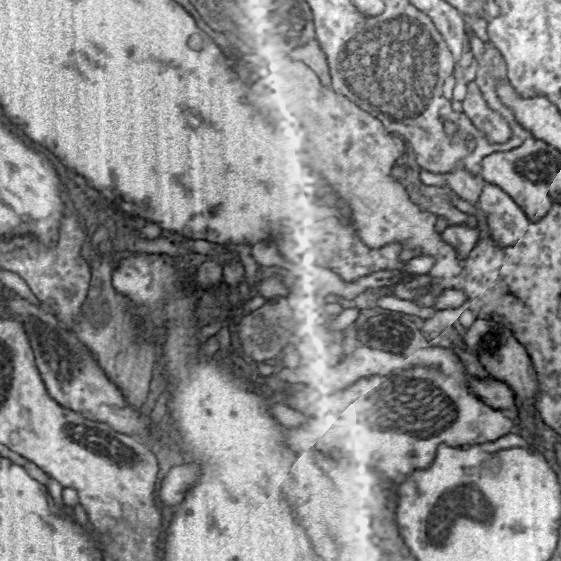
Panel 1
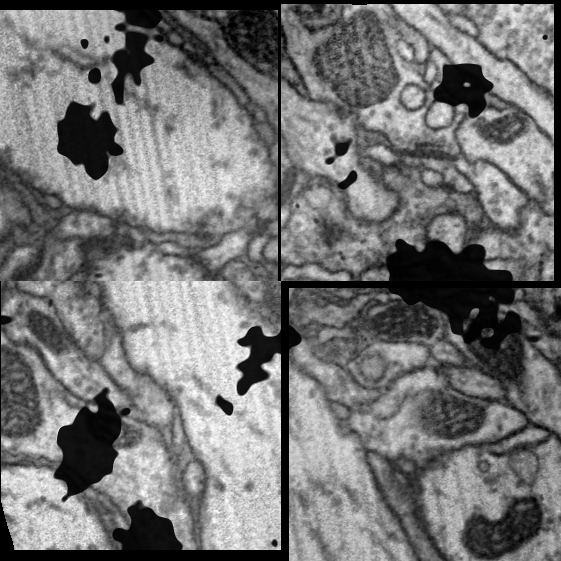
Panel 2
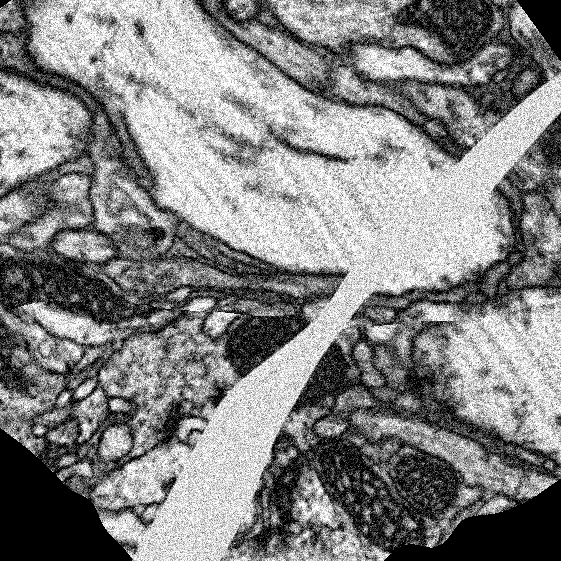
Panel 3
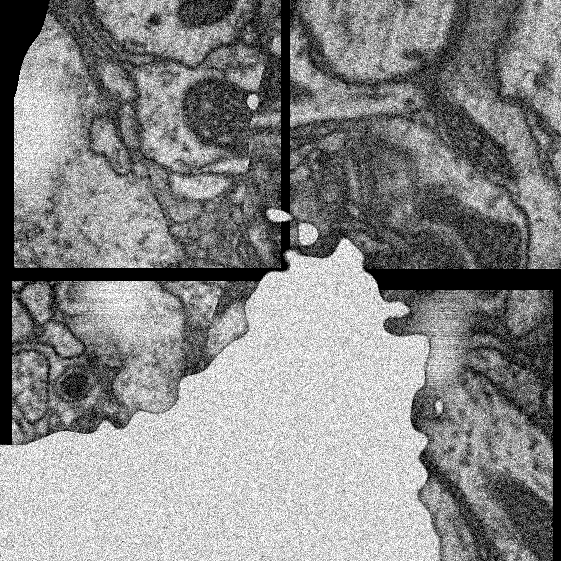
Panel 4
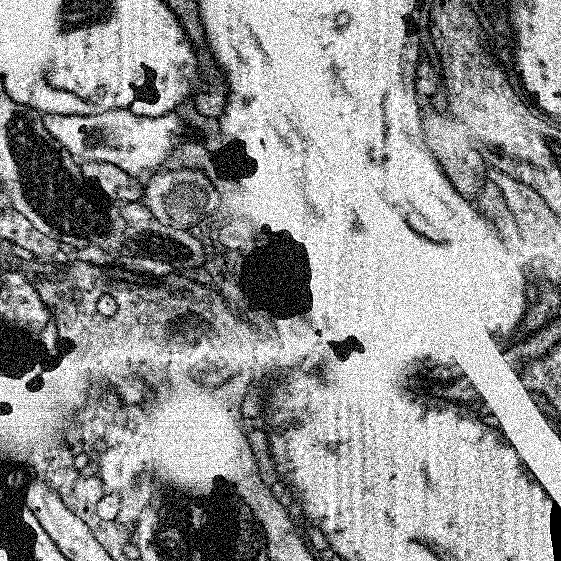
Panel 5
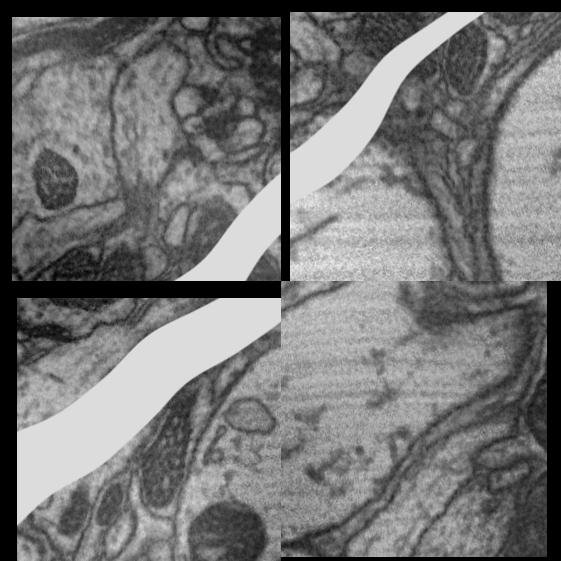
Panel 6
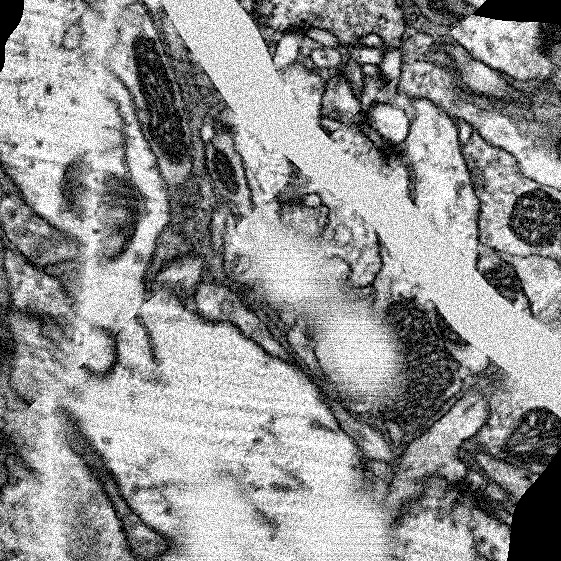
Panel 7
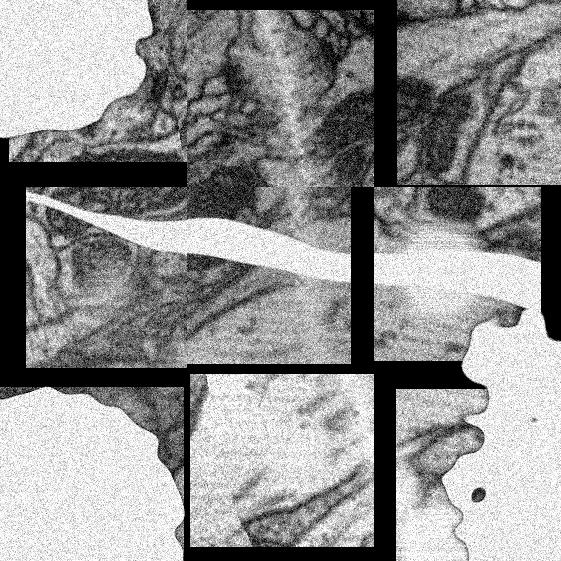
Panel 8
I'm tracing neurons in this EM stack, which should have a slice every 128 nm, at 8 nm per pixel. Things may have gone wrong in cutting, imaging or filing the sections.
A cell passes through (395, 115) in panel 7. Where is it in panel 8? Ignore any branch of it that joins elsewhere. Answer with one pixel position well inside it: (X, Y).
(216, 86)

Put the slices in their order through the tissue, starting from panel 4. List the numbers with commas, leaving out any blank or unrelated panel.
4, 1, 2, 5, 3, 8, 6, 7

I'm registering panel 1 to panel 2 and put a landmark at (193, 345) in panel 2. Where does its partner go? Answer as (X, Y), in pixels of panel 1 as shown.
(174, 362)

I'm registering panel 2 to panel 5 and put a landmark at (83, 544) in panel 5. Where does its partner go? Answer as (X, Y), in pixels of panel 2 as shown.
(401, 9)

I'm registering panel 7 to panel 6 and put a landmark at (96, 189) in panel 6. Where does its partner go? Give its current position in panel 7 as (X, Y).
(488, 211)

